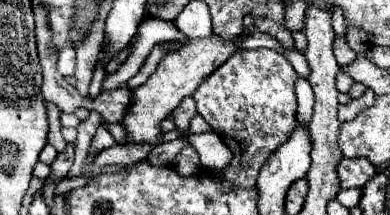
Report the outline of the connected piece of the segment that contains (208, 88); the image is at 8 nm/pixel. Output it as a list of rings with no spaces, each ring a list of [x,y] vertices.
[[[268,48],[238,50],[194,92],[198,114],[232,150],[230,164],[210,172],[214,180],[220,180],[224,192],[232,188],[254,188],[268,156],[294,132],[298,108],[294,94],[296,80],[298,74],[280,52]]]

